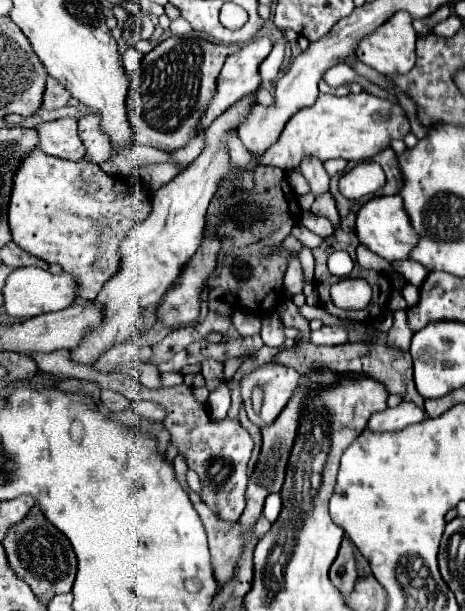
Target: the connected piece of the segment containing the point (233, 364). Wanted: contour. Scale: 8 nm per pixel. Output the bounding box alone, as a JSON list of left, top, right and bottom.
[224,354,250,381]

